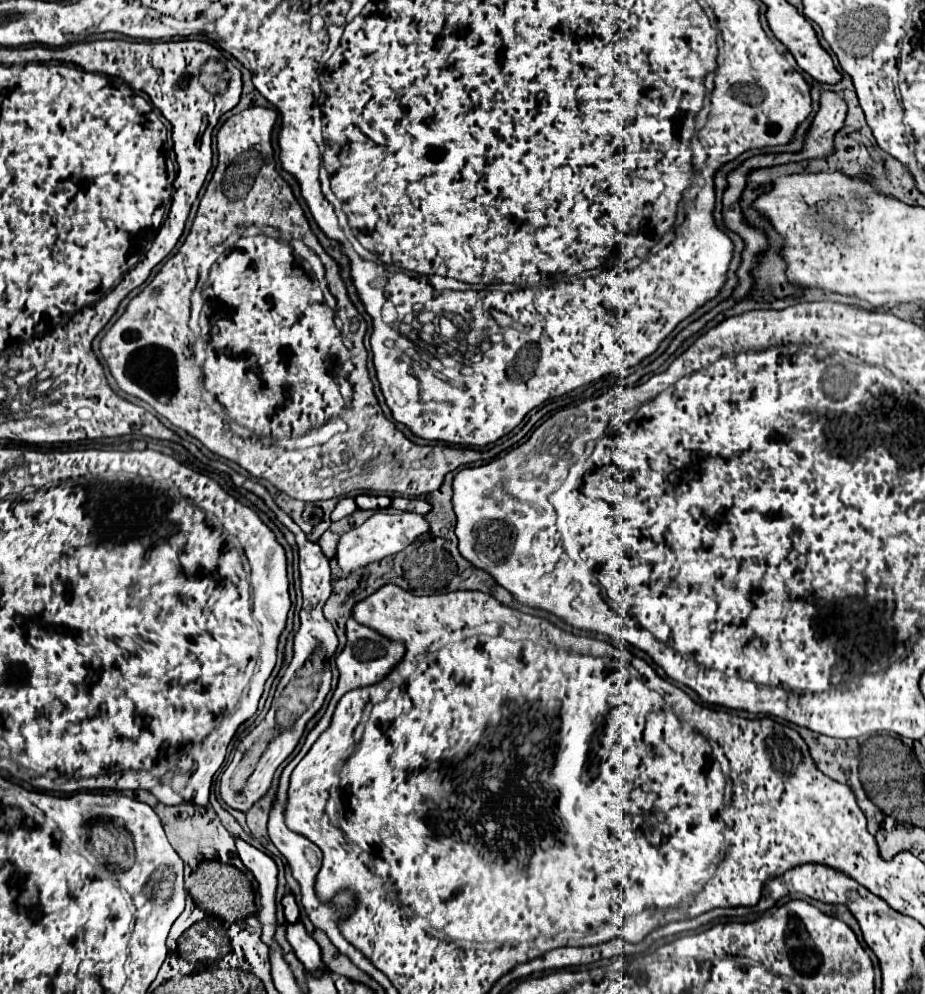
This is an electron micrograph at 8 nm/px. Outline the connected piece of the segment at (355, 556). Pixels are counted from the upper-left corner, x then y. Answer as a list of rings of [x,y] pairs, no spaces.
[[[380,512],[380,514],[374,514],[362,526],[352,528],[350,532],[346,532],[340,538],[340,542],[338,542],[338,556],[340,556],[338,564],[342,566],[342,556],[344,556],[344,560],[348,564],[360,562],[360,566],[366,566],[370,562],[382,560],[384,556],[390,556],[390,554],[404,550],[406,546],[410,546],[412,542],[416,542],[424,534],[430,534],[430,524],[420,514],[410,514],[410,512],[398,512],[398,514]]]

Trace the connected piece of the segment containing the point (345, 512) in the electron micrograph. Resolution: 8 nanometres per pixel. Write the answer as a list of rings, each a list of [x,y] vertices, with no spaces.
[[[342,498],[342,500],[338,502],[338,506],[334,508],[334,512],[332,512],[332,520],[336,522],[336,520],[340,520],[340,518],[344,518],[344,516],[350,516],[356,508],[358,508],[358,506],[356,506],[354,498]]]

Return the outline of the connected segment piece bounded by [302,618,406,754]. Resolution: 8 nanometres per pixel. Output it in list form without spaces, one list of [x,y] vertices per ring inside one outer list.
[[[350,618],[348,624],[346,624],[346,636],[348,636],[348,644],[346,644],[346,648],[336,656],[336,666],[338,666],[338,670],[340,670],[338,688],[336,688],[336,692],[334,692],[334,696],[332,696],[332,700],[330,700],[328,712],[326,712],[324,718],[310,730],[304,746],[302,746],[302,750],[306,750],[306,754],[308,754],[310,746],[318,740],[318,736],[330,726],[332,714],[334,714],[334,708],[336,708],[338,700],[340,700],[346,692],[350,692],[350,690],[354,690],[354,688],[378,684],[380,678],[386,678],[386,676],[390,674],[390,670],[394,670],[394,666],[398,666],[398,662],[402,662],[402,658],[404,658],[404,654],[406,654],[404,642],[390,642],[390,638],[382,636],[380,632],[376,632],[376,630],[372,630],[372,628],[362,626],[360,622],[354,622],[352,618]]]

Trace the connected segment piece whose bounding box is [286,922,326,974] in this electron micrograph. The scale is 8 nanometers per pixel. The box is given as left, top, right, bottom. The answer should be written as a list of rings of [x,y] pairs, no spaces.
[[[302,922],[288,924],[286,932],[288,932],[288,942],[292,944],[298,960],[304,964],[304,968],[306,968],[308,974],[326,970],[326,964],[322,962],[322,952],[320,952],[318,942],[306,932],[306,928],[304,928]]]

